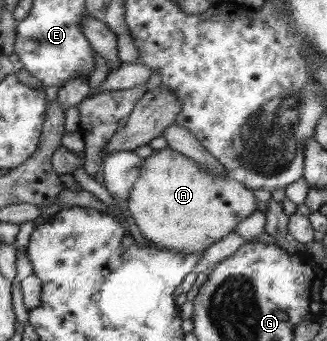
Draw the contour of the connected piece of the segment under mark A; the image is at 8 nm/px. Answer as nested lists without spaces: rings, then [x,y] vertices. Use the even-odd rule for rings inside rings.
[[[166,146],[153,150],[148,157],[142,159],[139,175],[130,187],[125,205],[145,239],[155,246],[190,254],[202,253],[211,244],[227,235],[242,219],[255,211],[255,202],[257,200],[252,191],[243,184],[231,179],[225,173],[218,178],[185,154]]]

